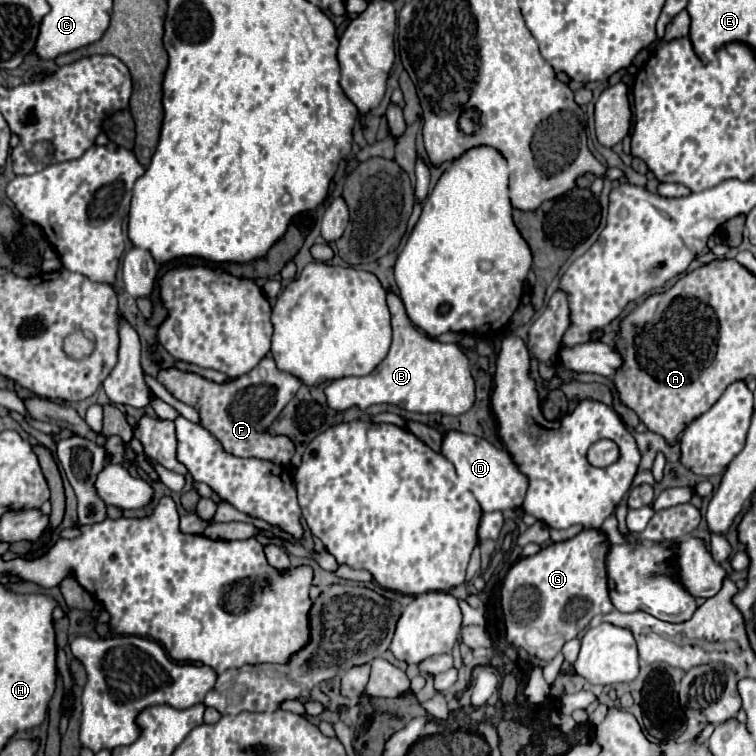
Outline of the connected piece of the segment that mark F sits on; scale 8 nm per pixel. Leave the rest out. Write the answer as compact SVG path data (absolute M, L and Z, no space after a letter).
M268 354L252 372L234 378L228 384L216 384L206 380L194 372L160 370L158 380L182 402L194 406L200 412L202 426L210 428L210 432L222 442L226 452L242 458L262 458L274 464L288 466L294 454L294 444L286 440L286 436L268 436L266 428L274 422L274 418L282 412L282 408L292 400L292 396L300 388L300 380L288 372L276 368L274 358Z

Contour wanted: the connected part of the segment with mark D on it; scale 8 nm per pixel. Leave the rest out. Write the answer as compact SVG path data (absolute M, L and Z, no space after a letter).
M450 432L450 436L444 438L442 454L454 464L458 478L462 484L474 494L480 508L484 512L494 510L508 510L508 508L520 508L528 490L528 478L518 470L512 454L504 448L496 448L484 438L462 434L462 432Z

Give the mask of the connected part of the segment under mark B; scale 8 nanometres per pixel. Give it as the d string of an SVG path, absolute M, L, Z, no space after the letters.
M388 292L388 308L392 314L394 330L388 356L368 376L338 378L330 382L324 388L328 406L338 412L344 412L352 406L366 410L374 404L394 404L408 412L420 414L440 412L448 416L458 416L468 412L476 400L476 394L466 354L456 344L442 344L420 334L418 328L410 322L402 300L392 292Z

